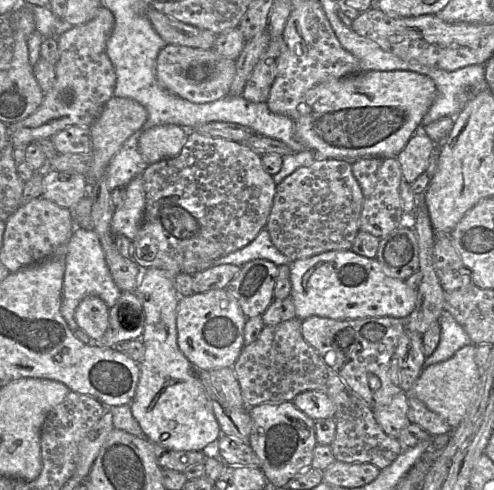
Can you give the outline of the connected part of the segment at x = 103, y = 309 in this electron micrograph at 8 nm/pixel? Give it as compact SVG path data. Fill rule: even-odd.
M87 296L77 306L75 320L93 341L100 341L109 327L109 310L99 297Z

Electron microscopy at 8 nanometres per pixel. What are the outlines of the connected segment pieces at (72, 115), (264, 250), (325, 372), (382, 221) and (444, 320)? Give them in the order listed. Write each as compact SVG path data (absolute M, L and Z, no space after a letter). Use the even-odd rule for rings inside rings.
M100 6L92 20L72 26L57 39L59 59L54 66L54 84L43 94L43 101L33 114L7 125L7 135L14 147L25 147L39 139L51 138L68 126L89 128L93 124L114 94L116 74L106 53L113 27L113 14Z
M267 228L260 231L257 237L247 246L213 261L213 266L233 264L242 267L255 259L265 259L277 267L290 265L291 260L283 255L272 243Z
M295 318L274 326L265 326L256 341L243 347L233 366L233 371L240 384L246 407L252 408L263 403L292 402L298 394L305 391L324 393L332 400L336 409L334 416L336 434L330 444L335 460L345 463L371 463L380 470L387 467L399 456L404 447L397 438L389 436L382 430L374 417L373 410L324 363L315 349L304 340L301 332L302 322Z
M367 157L352 163L352 173L363 194L359 220L360 231L383 238L398 227L403 215L400 184L403 180L401 167L395 157Z
M443 311L440 320L440 340L434 353L425 359L424 368L450 359L459 349L472 344L465 330L448 311Z

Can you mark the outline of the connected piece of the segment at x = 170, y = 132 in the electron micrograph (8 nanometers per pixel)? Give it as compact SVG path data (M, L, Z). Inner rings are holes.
M160 125L142 133L138 150L147 164L177 156L186 142L187 129L178 125Z

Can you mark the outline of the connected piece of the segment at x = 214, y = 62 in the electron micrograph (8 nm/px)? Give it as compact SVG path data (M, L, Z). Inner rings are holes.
M166 44L159 51L156 60L156 77L159 83L172 94L193 103L213 102L227 96L235 72L235 61L221 56L213 48L205 50ZM196 65L207 67L207 77L202 81L194 81L187 77L189 68Z

